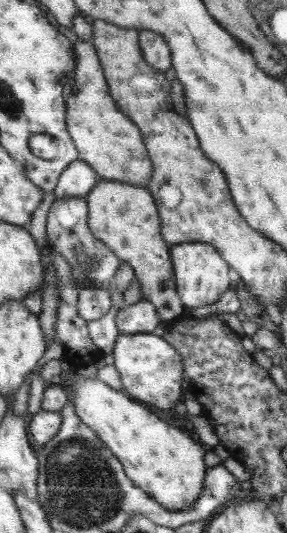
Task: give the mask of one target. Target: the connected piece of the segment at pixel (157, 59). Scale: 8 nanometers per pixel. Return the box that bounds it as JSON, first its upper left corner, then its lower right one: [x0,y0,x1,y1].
[139,31,172,71]

